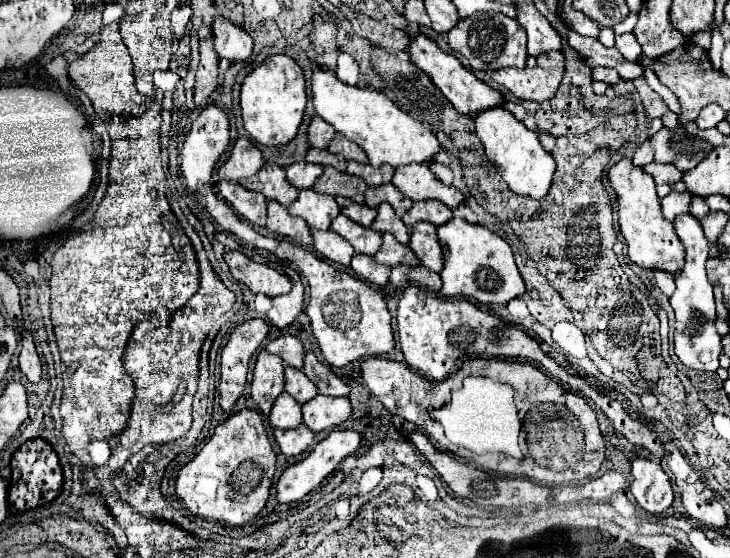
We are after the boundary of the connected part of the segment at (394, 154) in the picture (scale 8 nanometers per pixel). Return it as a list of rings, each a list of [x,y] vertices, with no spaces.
[[[317,67],[311,75],[313,107],[319,117],[335,127],[337,133],[345,135],[349,141],[357,143],[369,157],[373,167],[389,163],[391,167],[409,165],[409,163],[427,163],[441,149],[435,135],[423,127],[419,121],[403,113],[387,95],[375,91],[373,87],[349,87],[339,81],[335,73]]]

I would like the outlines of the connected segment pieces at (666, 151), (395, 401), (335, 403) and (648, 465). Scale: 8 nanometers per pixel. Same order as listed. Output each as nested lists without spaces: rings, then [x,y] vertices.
[[[663,127],[649,141],[655,151],[655,161],[673,163],[679,171],[693,169],[713,149],[707,141],[689,135],[683,127]]]
[[[371,357],[367,361],[361,363],[361,377],[365,381],[365,385],[369,387],[369,391],[385,405],[385,409],[393,415],[399,415],[411,423],[415,423],[417,427],[421,427],[423,431],[427,431],[443,449],[457,453],[457,447],[445,437],[445,433],[441,431],[441,425],[437,421],[431,419],[429,411],[441,407],[443,403],[447,403],[451,399],[451,387],[453,387],[453,377],[441,383],[429,381],[417,373],[413,373],[405,363],[401,361],[387,361],[387,359],[377,359]]]
[[[317,395],[303,405],[303,423],[313,431],[333,429],[351,415],[351,403],[347,397],[325,397]]]
[[[639,457],[633,461],[631,475],[631,493],[645,511],[659,515],[673,503],[673,489],[669,477],[659,463]]]

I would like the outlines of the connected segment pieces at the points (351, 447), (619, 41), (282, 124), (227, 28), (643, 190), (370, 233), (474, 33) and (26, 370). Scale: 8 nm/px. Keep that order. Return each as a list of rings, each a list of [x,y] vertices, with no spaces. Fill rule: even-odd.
[[[333,431],[329,433],[323,441],[317,443],[317,447],[305,457],[301,459],[299,463],[295,465],[289,465],[279,481],[277,481],[277,503],[293,503],[293,501],[299,501],[303,499],[311,489],[315,489],[331,471],[335,471],[335,467],[339,465],[339,461],[343,461],[347,455],[351,455],[357,447],[359,447],[359,441],[361,441],[361,435],[355,433],[355,431]]]
[[[632,32],[617,35],[614,47],[630,62],[636,62],[642,53],[642,48]]]
[[[271,55],[257,65],[241,83],[241,115],[243,127],[259,145],[285,145],[295,135],[303,121],[307,95],[301,67],[287,55]]]
[[[215,17],[211,31],[213,31],[215,51],[219,57],[225,57],[233,63],[233,61],[243,61],[251,55],[253,39],[243,27],[231,23],[225,17]]]
[[[623,157],[615,165],[611,165],[607,177],[609,177],[609,183],[617,197],[619,231],[627,241],[629,259],[641,267],[663,269],[663,271],[677,275],[685,263],[685,251],[681,247],[681,241],[679,241],[673,225],[661,213],[653,177],[645,169],[635,167],[631,163],[631,159],[627,159],[627,157]]]
[[[339,215],[331,227],[333,233],[341,235],[343,239],[347,239],[355,253],[365,253],[365,255],[375,255],[381,247],[381,233],[373,231],[373,229],[365,229],[361,225],[357,225],[355,221],[349,221],[345,215]]]
[[[479,11],[477,15],[459,19],[459,23],[447,33],[449,47],[459,51],[473,71],[489,71],[503,67],[523,69],[527,63],[527,35],[525,29],[513,19],[497,11]]]
[[[19,355],[19,369],[31,383],[39,383],[41,379],[41,361],[39,355]]]

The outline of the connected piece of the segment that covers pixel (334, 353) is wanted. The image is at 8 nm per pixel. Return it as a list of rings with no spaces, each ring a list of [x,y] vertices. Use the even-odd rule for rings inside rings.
[[[259,233],[247,235],[253,249],[265,249],[275,255],[283,255],[293,261],[293,265],[305,275],[309,283],[309,305],[307,315],[311,319],[313,335],[321,347],[323,357],[327,359],[327,365],[331,367],[345,367],[351,361],[357,361],[367,355],[383,355],[393,351],[395,339],[393,339],[393,327],[391,327],[391,315],[387,311],[385,299],[373,291],[365,281],[359,281],[351,277],[347,271],[339,271],[327,261],[319,259],[315,253],[301,249],[299,245],[291,245],[287,241],[265,237]]]

